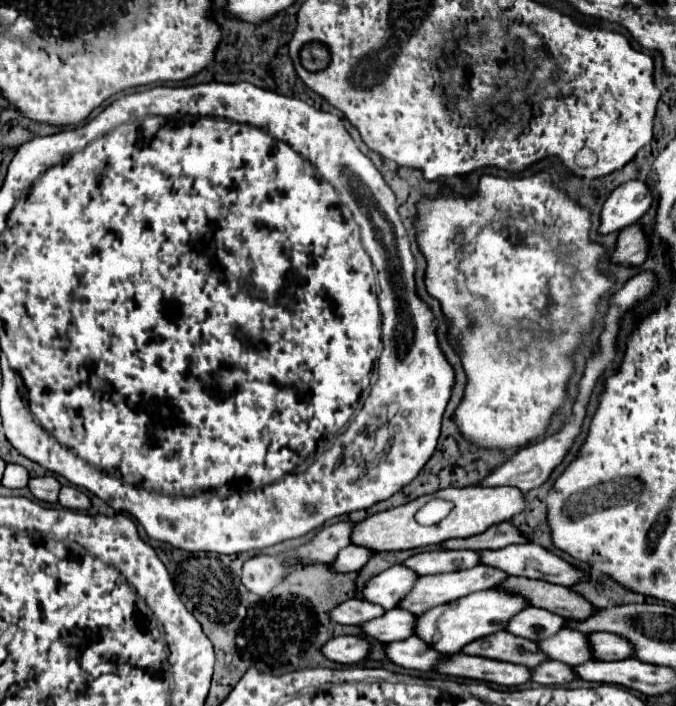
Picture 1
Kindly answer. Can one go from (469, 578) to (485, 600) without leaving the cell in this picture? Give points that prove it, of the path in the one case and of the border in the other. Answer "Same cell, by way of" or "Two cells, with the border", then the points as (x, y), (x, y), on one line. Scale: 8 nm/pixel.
Two cells, with the border (417, 616), (426, 613), (432, 607), (445, 605), (450, 601), (457, 601), (462, 597), (467, 597), (470, 593), (501, 586)

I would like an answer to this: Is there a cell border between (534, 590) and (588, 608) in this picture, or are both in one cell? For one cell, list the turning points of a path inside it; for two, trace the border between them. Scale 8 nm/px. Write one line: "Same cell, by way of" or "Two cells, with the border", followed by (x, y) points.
Same cell, by way of (561, 602)

